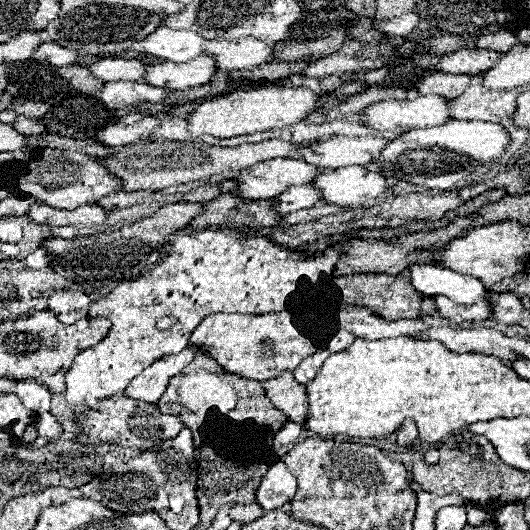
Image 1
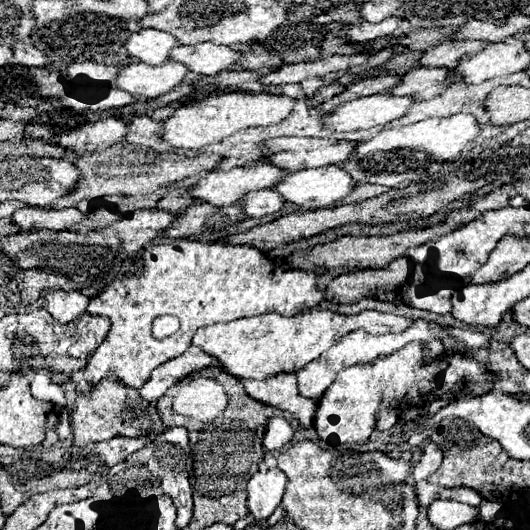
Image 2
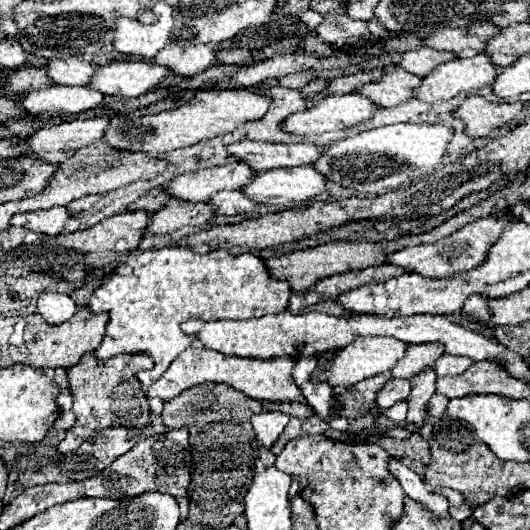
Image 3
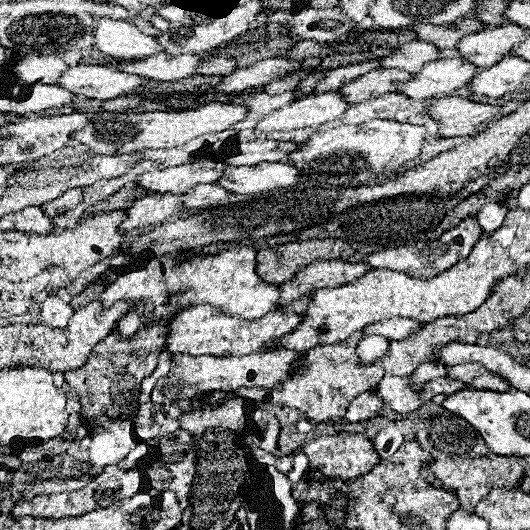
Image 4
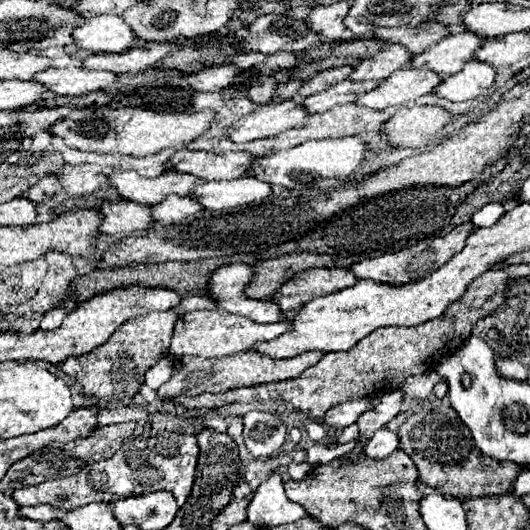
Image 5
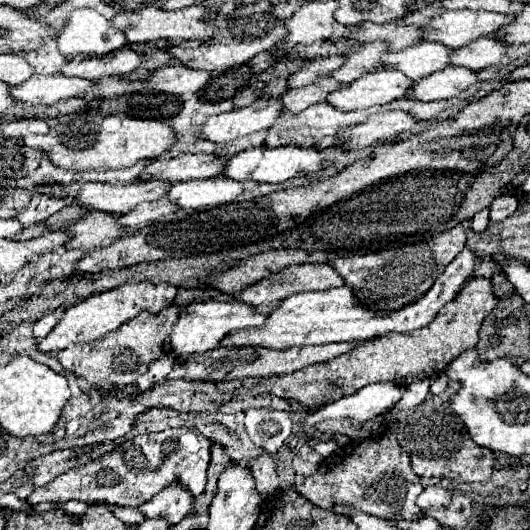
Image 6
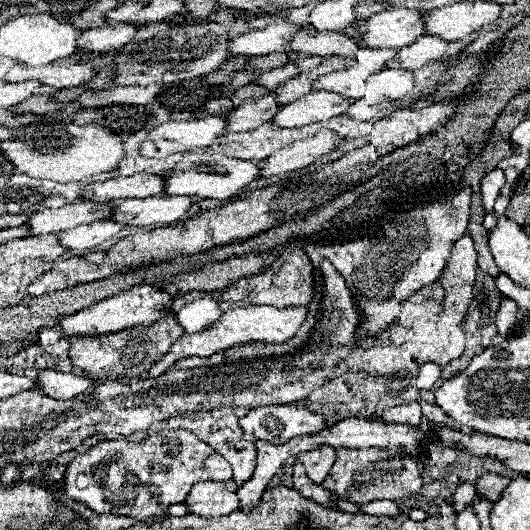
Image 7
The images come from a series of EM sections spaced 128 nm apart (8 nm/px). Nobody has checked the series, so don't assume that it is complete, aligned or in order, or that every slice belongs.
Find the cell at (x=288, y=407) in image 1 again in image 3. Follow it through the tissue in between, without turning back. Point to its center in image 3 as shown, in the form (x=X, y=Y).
(x=269, y=380)

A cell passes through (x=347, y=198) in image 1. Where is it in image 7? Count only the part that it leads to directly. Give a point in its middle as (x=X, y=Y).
(x=154, y=210)

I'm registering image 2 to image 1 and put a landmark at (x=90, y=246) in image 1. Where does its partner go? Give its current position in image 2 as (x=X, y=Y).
(x=88, y=246)

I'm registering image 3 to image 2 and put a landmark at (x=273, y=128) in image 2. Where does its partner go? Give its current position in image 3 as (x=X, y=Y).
(x=278, y=125)

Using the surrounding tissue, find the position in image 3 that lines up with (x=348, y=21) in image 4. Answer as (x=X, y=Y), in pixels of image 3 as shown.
(x=339, y=28)

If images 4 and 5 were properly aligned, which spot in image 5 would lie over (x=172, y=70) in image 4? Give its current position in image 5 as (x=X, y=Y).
(x=169, y=60)

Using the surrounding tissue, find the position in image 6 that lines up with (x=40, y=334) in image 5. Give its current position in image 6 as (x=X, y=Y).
(x=36, y=331)

